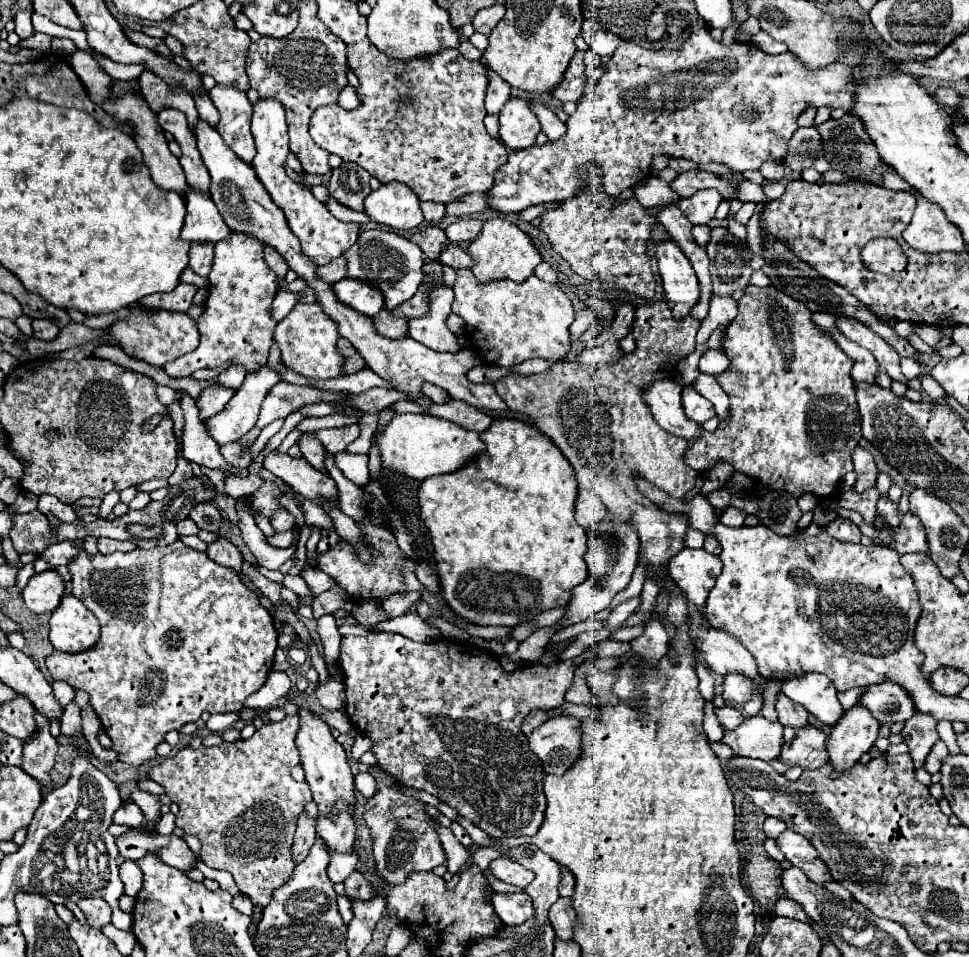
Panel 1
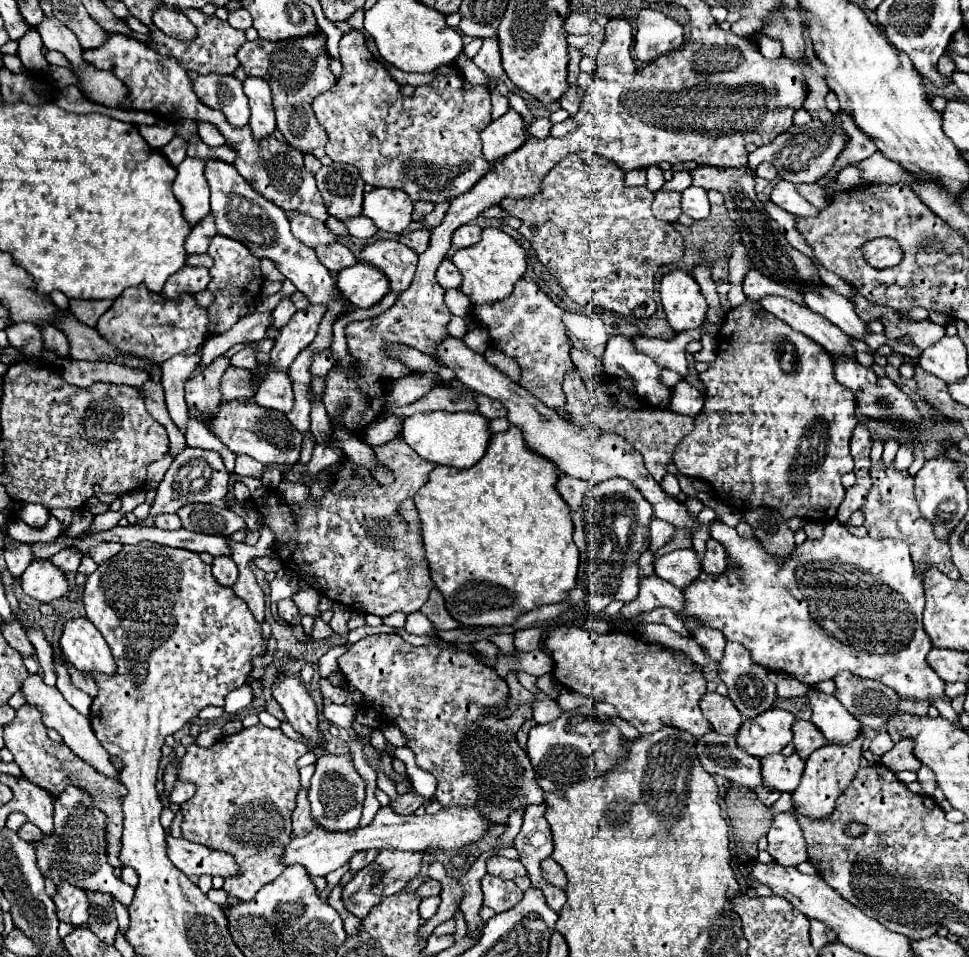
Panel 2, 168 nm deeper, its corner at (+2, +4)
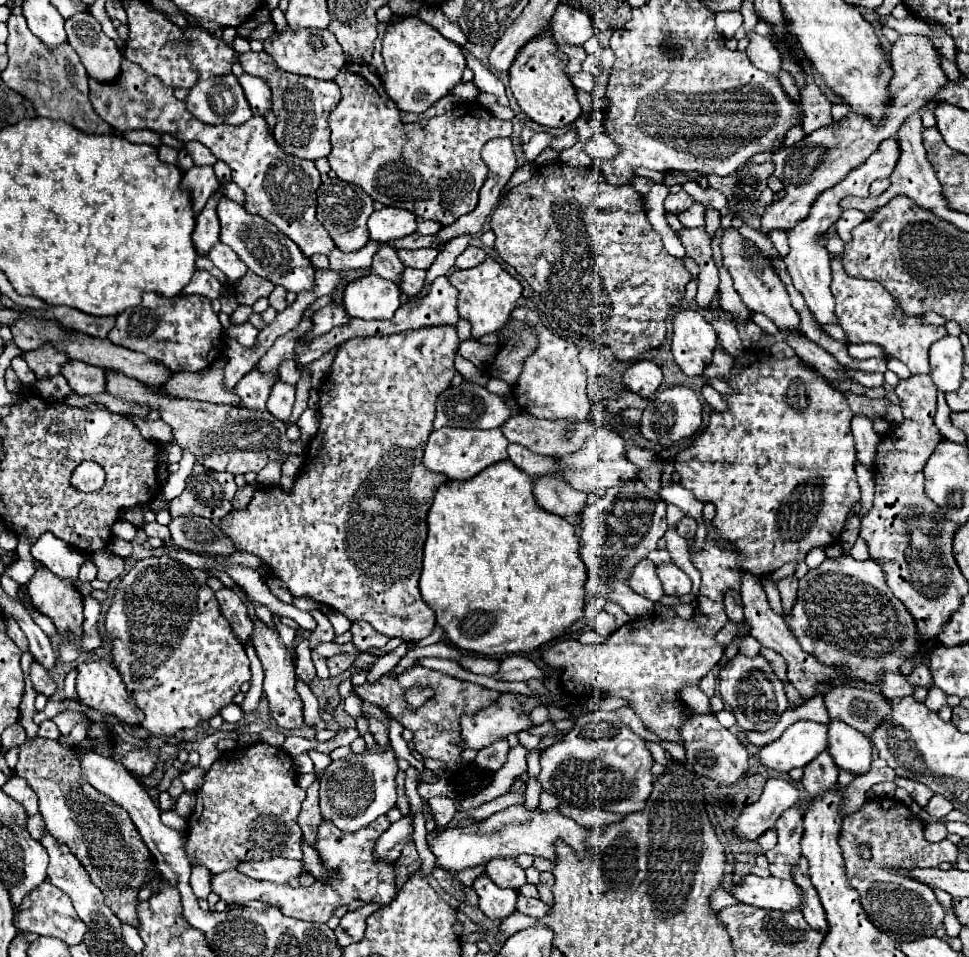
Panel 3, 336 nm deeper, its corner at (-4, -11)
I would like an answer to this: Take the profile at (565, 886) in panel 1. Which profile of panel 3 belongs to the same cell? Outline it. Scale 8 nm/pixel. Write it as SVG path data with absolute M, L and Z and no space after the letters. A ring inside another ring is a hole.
M542 872L542 874L540 874L540 882L538 882L538 892L540 892L540 900L544 900L546 904L550 904L550 902L554 900L552 886L554 886L554 876L552 876L552 872Z

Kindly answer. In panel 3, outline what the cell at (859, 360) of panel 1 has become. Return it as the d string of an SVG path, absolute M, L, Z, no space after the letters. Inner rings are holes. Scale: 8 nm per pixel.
M734 228L726 230L720 248L722 248L722 256L724 256L724 266L730 270L730 276L734 280L734 288L740 294L742 302L750 310L766 314L776 324L776 328L800 332L800 316L792 308L790 296L788 296L782 280L776 276L776 272L772 270L772 266L758 252L754 252L754 254L748 256L748 252L744 250L744 238L738 234L738 230L734 230Z

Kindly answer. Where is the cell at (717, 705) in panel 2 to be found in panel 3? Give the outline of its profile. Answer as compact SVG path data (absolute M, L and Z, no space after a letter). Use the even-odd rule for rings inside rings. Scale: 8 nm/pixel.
M684 686L680 692L682 692L682 698L688 704L692 714L704 714L704 716L712 716L714 714L714 710L710 708L708 696L698 686L688 686L688 688Z

